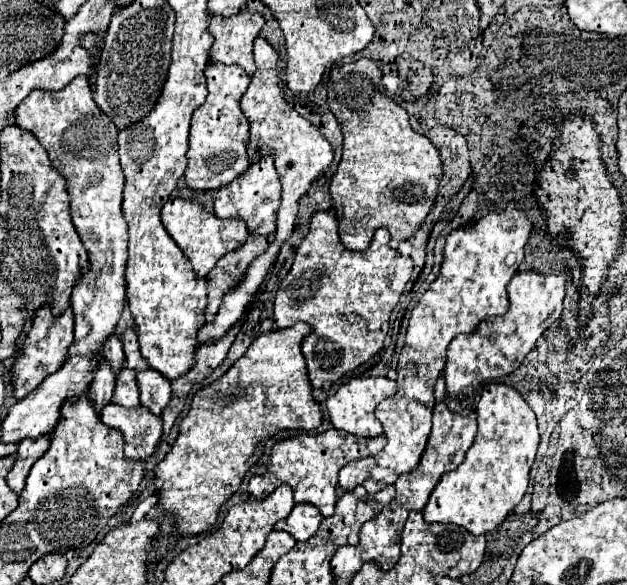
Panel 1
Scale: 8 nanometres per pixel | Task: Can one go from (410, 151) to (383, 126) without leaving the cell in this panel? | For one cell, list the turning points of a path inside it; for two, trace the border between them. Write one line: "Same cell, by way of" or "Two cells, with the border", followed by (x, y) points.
Same cell, by way of (412, 152), (416, 146)

